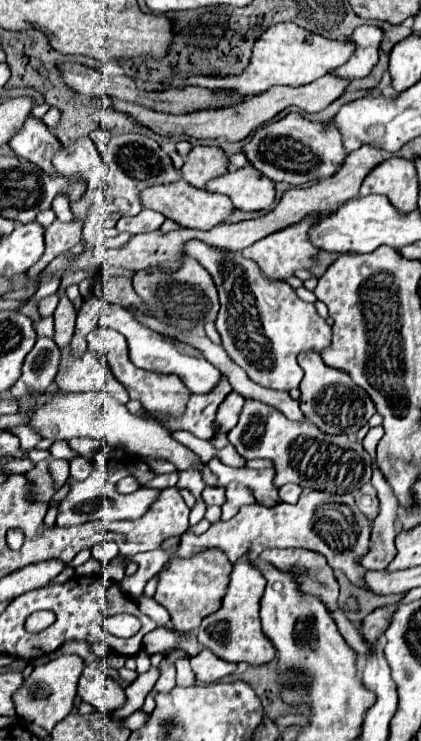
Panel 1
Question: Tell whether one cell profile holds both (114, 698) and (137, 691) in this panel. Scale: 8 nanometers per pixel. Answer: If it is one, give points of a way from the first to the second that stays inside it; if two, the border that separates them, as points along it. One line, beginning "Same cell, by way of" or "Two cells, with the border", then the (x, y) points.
Two cells, with the border (107, 715), (111, 714), (112, 712), (118, 711), (127, 702), (125, 689)

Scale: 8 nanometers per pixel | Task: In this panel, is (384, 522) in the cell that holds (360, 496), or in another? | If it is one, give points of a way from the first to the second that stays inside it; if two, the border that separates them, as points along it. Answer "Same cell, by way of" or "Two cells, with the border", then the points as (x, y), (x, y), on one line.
Two cells, with the border (371, 482), (372, 486), (376, 488), (378, 500), (380, 500), (380, 512), (378, 512), (378, 516), (374, 518), (374, 521), (371, 521)

